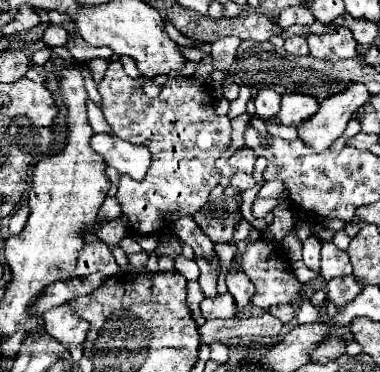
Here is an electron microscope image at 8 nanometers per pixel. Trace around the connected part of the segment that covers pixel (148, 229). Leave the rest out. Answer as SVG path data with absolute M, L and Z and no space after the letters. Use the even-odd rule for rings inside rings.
M111 61L109 69L101 83L97 83L97 89L103 97L103 115L107 123L111 125L113 133L129 143L141 143L151 151L151 165L143 181L133 181L131 177L121 175L117 201L121 205L123 215L129 217L131 229L141 235L157 235L163 229L167 229L177 217L181 215L193 215L201 205L207 203L207 197L213 187L219 185L221 173L215 169L215 161L221 157L223 151L229 149L231 143L231 121L229 117L215 115L213 111L213 97L209 87L197 85L195 77L175 81L169 79L157 99L145 97L141 87L137 87L137 81L131 79L125 71L121 61Z

